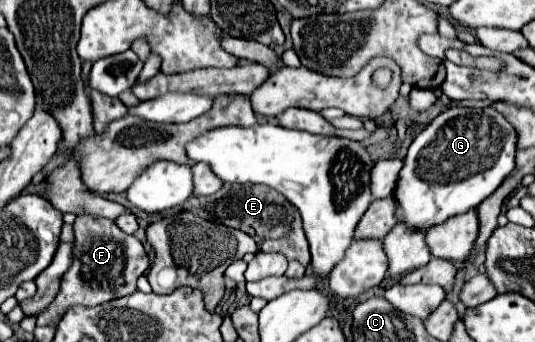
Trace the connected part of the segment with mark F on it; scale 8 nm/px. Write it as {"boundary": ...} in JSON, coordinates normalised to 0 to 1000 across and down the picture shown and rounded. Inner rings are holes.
{"boundary":[[[142,626],[138,643],[138,725],[135,725],[135,778],[112,819],[112,848],[101,883],[71,918],[75,953],[105,953],[116,924],[135,895],[183,895],[213,871],[250,860],[254,819],[273,801],[280,784],[280,754],[254,690],[228,678],[213,643],[187,632],[153,632]]]}

